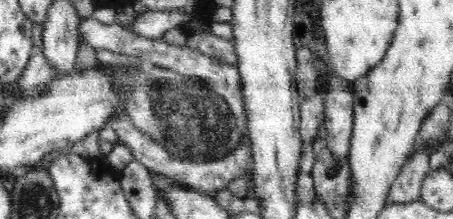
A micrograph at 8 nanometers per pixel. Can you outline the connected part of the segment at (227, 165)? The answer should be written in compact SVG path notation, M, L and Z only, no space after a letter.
M116 111L116 117L112 117L108 121L108 126L114 129L120 142L131 149L136 161L142 163L150 172L168 177L168 180L172 184L176 184L176 186L184 187L188 190L196 190L210 198L214 198L220 191L227 190L228 185L233 180L249 179L251 177L252 151L247 134L242 135L242 139L236 145L236 149L232 149L232 152L228 153L224 158L208 162L194 162L172 156L162 144L154 141L137 127L134 127L132 120L126 113L122 115Z

